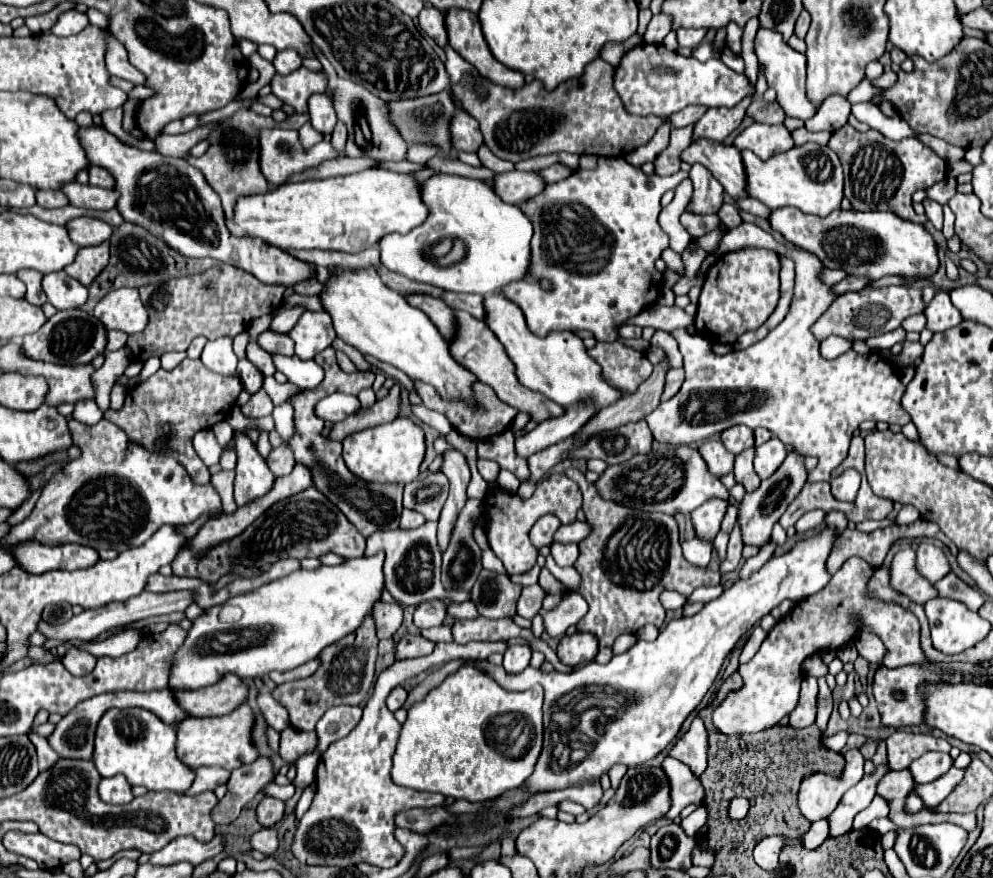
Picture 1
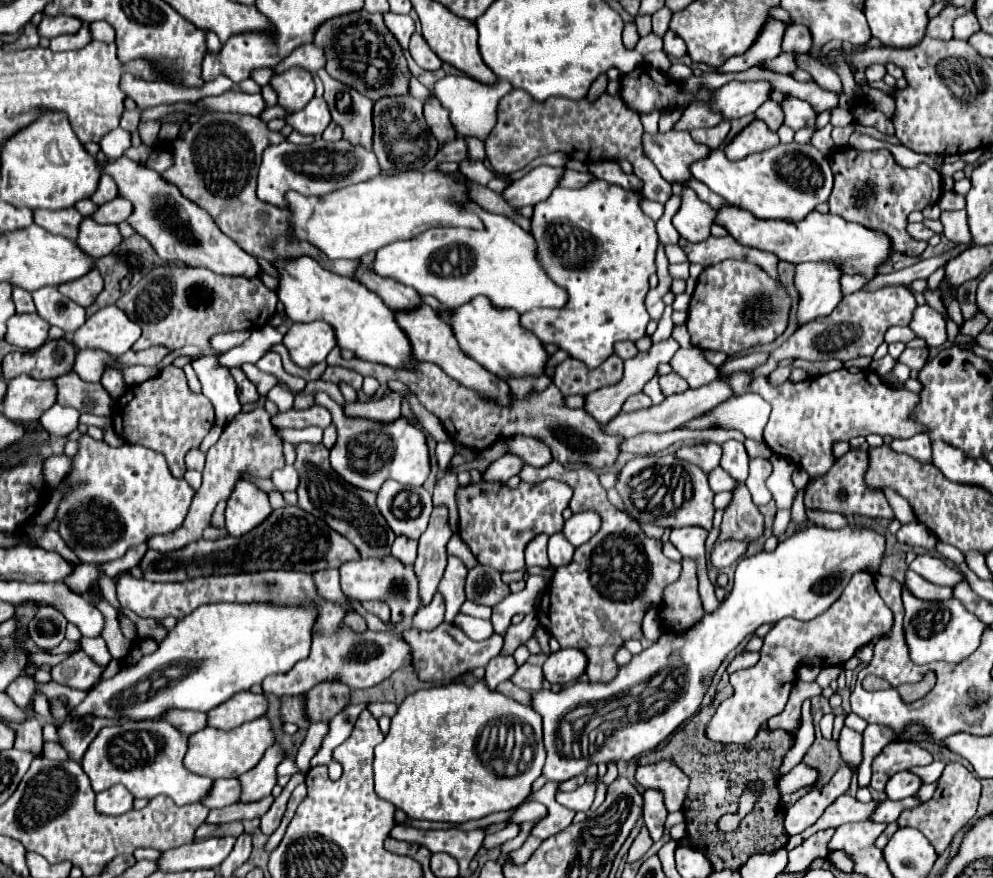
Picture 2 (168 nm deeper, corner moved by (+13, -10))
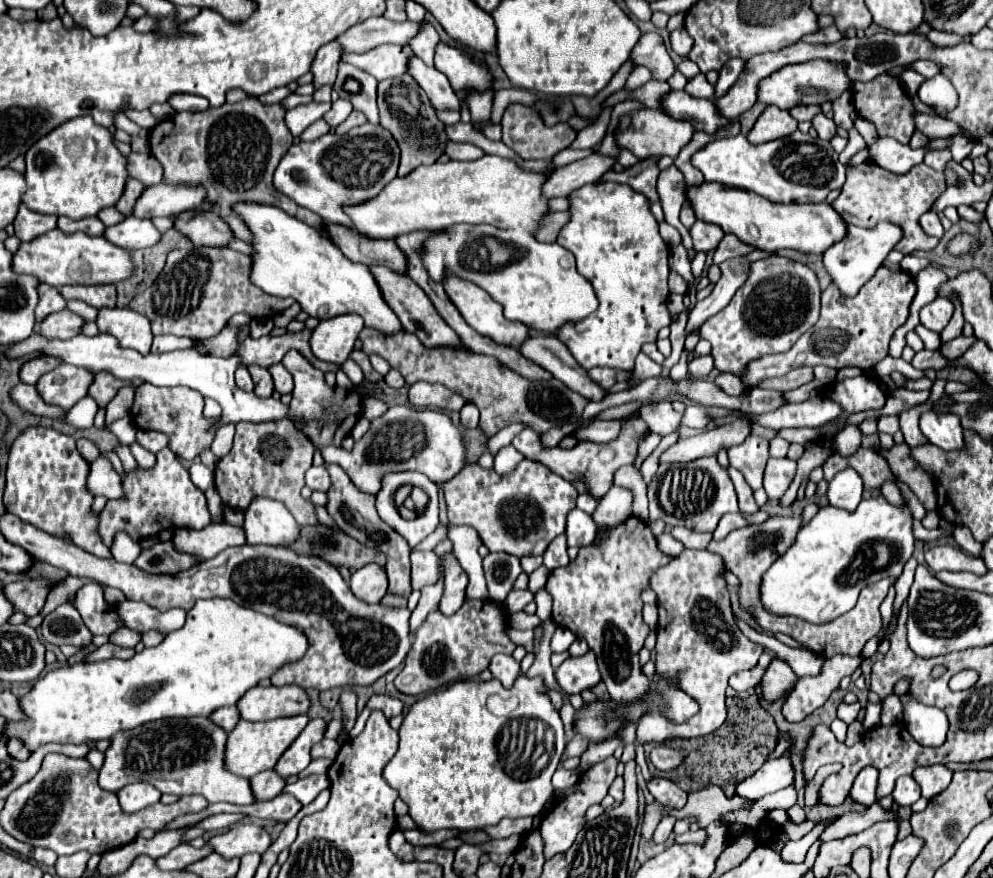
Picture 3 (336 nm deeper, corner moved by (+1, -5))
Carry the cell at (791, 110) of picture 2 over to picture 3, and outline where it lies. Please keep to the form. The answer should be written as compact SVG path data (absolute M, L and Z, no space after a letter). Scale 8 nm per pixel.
M818 113L812 119L812 127L818 131L818 137L824 141L828 141L836 133L836 123L832 119L828 119L824 113Z

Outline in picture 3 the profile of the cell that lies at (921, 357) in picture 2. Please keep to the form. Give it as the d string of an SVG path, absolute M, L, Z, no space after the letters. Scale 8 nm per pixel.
M960 335L960 337L956 337L956 339L952 339L952 341L946 341L946 343L942 343L940 345L940 353L946 357L946 359L958 359L970 345L972 345L972 341L974 341L974 337L966 337L966 335Z

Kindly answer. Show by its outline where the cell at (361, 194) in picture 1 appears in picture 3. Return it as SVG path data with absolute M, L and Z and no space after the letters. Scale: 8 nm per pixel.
M484 155L482 159L462 163L462 161L448 161L448 163L432 163L416 167L408 177L396 177L392 183L388 183L376 197L360 203L360 205L348 205L344 209L348 217L352 219L350 229L354 233L360 233L362 237L372 239L396 239L398 235L412 233L412 231L438 231L456 223L488 223L494 227L520 227L528 233L534 233L538 229L538 223L542 215L548 211L546 199L540 193L540 187L544 183L544 175L540 173L528 173L522 171L514 161L502 159L496 155Z

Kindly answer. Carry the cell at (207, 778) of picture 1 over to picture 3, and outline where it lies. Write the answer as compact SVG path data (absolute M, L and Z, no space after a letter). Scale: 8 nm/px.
M270 769L270 771L264 771L264 773L250 777L250 785L252 785L252 793L254 793L256 801L268 801L282 791L286 781L280 779L276 775L276 771Z

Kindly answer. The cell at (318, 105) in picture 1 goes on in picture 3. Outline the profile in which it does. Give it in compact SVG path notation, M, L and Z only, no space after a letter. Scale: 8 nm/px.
M338 99L332 103L330 111L324 115L324 121L334 129L336 125L340 125L350 115L350 111L352 111L352 105L348 105L348 101L344 101L344 99Z

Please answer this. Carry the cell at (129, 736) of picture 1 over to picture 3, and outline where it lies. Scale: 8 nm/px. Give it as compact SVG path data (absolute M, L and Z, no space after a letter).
M192 717L192 719L168 719L168 721L150 721L148 725L138 725L136 729L128 729L128 733L116 733L110 739L110 747L104 751L104 765L100 769L98 783L106 791L118 791L128 783L146 781L154 785L160 793L172 795L202 795L208 803L228 801L238 805L254 803L250 783L244 777L238 777L222 767L224 759L224 743L226 731L214 725L208 717Z

